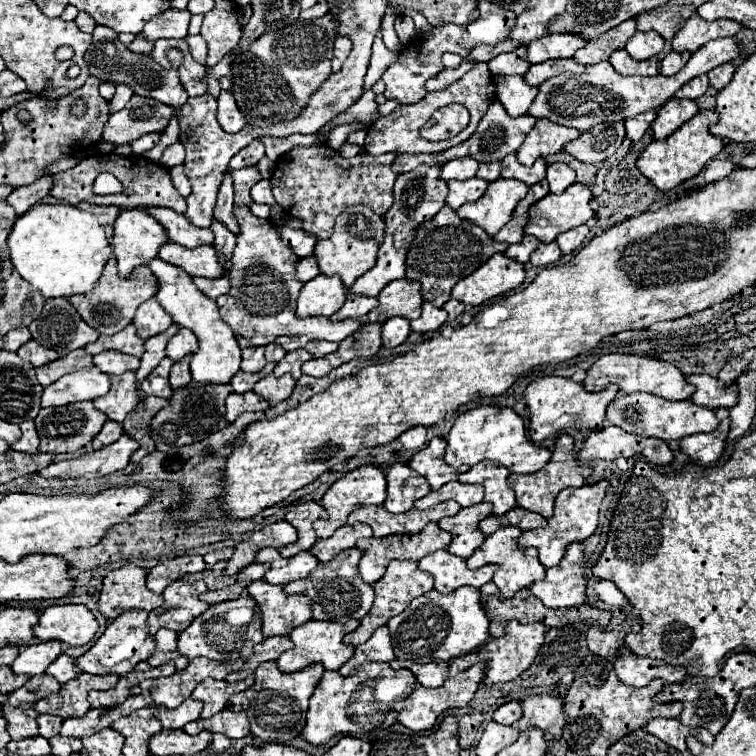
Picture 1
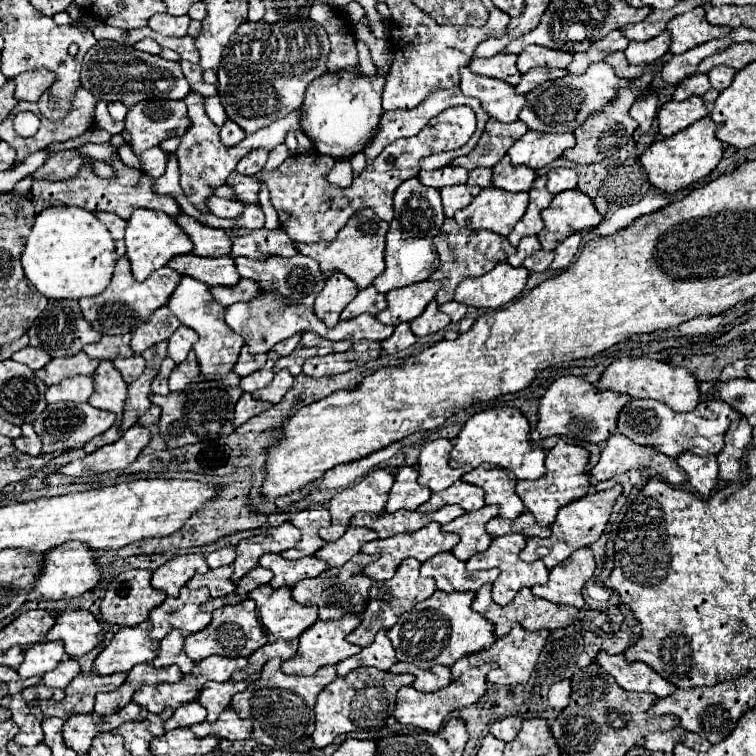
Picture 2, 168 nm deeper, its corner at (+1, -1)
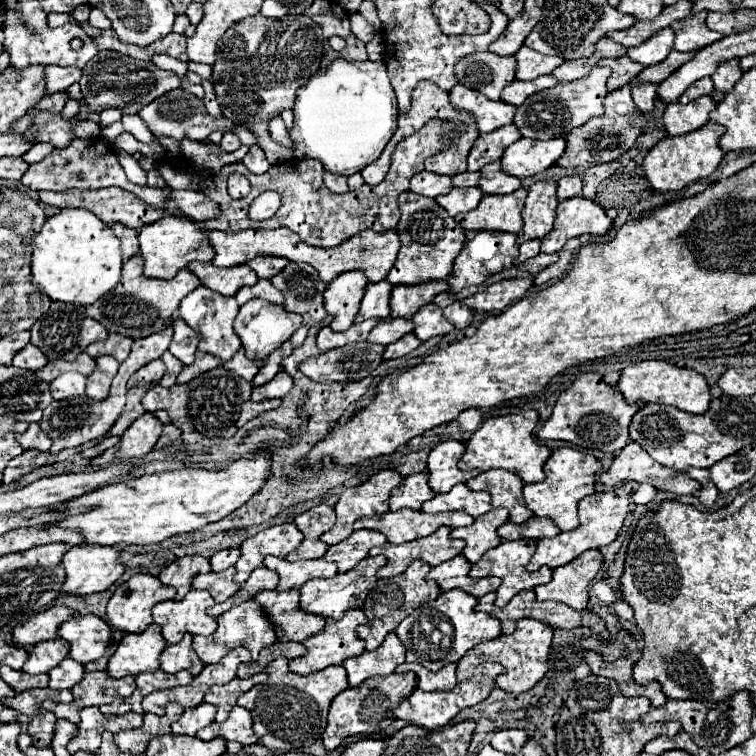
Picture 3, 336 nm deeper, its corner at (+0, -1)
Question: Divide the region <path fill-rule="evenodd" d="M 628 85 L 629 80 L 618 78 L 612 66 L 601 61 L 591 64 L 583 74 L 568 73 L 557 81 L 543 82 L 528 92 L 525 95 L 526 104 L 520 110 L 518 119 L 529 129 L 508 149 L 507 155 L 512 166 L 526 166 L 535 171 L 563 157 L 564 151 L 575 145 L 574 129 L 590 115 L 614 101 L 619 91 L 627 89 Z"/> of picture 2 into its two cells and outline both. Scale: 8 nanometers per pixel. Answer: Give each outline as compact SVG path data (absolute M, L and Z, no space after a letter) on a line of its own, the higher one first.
M606 61L591 64L586 72L575 75L568 73L557 81L543 82L542 85L525 95L526 104L518 114L518 119L535 132L561 134L574 132L586 118L614 101L619 91L627 89L629 80L618 78L612 66Z
M528 129L510 146L507 155L512 166L526 166L535 171L563 157L564 151L573 148L575 142L572 132L551 134Z

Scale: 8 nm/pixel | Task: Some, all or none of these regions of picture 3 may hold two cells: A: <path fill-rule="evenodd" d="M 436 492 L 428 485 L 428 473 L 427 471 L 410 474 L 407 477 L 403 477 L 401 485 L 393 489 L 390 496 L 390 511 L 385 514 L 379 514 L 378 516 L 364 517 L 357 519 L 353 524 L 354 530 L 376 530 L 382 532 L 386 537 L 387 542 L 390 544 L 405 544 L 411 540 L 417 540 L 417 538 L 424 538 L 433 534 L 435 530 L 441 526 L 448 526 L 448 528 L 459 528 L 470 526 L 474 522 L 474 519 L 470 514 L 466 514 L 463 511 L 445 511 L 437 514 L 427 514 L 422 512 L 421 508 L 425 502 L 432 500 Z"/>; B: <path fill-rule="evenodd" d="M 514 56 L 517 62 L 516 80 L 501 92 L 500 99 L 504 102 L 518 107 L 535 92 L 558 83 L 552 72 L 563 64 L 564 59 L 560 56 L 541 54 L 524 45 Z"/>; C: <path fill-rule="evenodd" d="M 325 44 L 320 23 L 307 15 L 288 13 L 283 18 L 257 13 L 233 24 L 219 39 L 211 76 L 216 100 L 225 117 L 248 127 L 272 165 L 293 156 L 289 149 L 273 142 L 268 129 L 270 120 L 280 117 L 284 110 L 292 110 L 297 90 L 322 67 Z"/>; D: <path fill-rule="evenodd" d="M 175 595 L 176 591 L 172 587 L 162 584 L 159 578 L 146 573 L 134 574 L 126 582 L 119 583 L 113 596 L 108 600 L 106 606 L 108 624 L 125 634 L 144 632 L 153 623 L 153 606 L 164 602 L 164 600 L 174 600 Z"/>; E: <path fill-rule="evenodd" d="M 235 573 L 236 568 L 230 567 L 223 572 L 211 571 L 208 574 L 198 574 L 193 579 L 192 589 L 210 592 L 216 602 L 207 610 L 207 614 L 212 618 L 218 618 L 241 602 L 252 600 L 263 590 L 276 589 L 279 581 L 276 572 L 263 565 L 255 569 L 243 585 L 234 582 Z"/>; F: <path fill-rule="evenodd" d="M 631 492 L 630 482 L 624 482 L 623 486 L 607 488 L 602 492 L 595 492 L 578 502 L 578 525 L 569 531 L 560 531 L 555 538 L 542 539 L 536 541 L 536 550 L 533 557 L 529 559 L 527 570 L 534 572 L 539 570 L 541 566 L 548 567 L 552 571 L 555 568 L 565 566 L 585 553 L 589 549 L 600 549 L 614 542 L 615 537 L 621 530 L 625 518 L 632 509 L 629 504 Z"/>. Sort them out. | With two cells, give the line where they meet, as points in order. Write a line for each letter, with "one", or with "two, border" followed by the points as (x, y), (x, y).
A: two, border (390, 511), (403, 507), (420, 511)
B: two, border (551, 73), (545, 73), (531, 79), (516, 79)
C: one
D: one
E: two, border (242, 585), (234, 593), (216, 603)
F: one

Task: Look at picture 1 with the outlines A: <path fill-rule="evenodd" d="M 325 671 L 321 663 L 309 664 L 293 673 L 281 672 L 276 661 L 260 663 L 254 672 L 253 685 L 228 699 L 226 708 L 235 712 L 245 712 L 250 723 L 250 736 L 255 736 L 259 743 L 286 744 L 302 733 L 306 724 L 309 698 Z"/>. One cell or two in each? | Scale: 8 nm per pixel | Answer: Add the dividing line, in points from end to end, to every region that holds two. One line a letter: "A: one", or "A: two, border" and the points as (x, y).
A: one

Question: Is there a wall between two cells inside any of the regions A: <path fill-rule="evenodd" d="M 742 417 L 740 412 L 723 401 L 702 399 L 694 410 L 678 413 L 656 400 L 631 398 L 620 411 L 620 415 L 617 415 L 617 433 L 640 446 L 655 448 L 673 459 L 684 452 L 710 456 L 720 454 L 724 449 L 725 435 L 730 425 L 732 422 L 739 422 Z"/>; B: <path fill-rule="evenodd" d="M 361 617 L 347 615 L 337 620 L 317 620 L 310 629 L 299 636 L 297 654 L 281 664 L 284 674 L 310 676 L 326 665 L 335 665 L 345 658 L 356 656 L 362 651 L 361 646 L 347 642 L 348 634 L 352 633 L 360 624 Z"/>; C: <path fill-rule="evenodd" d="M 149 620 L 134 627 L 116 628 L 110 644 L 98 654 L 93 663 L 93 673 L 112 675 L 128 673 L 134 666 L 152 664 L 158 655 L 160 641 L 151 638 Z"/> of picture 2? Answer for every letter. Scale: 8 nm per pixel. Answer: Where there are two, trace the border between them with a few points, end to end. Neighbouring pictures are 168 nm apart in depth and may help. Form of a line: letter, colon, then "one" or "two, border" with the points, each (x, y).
A: one
B: one
C: one

